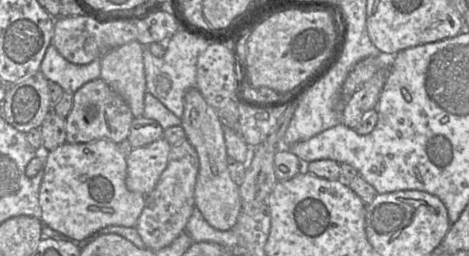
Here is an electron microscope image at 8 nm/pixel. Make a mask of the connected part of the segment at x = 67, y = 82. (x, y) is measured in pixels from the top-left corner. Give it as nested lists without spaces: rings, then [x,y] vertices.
[[[50,44],[45,52],[39,70],[49,82],[54,82],[70,94],[74,94],[80,87],[89,81],[100,78],[100,59],[89,64],[76,65],[67,61]]]

